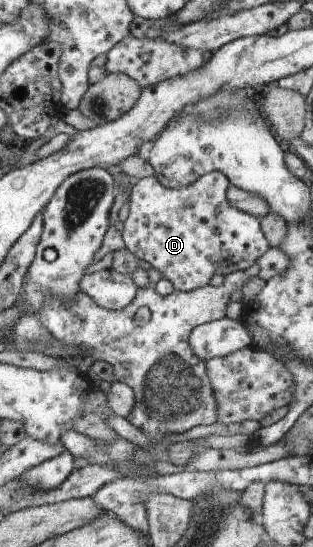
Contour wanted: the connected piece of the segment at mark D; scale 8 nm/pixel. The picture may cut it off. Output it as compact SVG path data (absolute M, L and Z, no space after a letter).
M219 171L203 175L188 187L167 188L154 176L135 180L129 197L129 215L121 232L125 248L138 259L148 261L178 291L189 292L207 286L214 274L225 277L254 265L269 250L269 241L259 218L242 211L228 199L232 180Z

